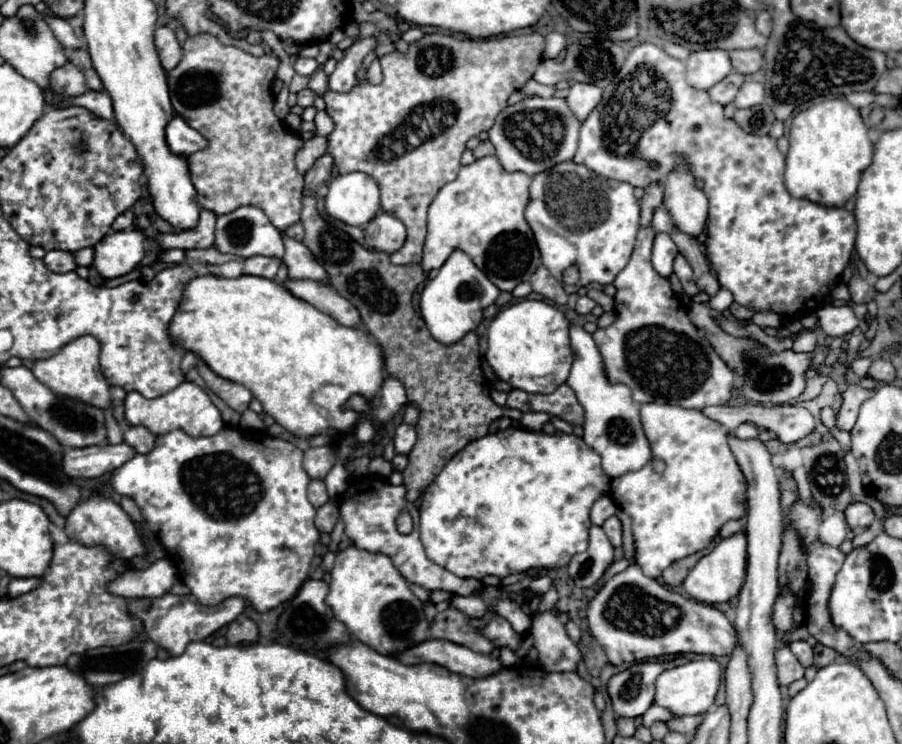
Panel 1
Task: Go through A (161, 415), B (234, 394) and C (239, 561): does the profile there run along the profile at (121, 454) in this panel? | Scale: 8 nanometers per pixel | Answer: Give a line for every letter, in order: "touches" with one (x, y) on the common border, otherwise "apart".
A: apart
B: apart
C: touches (123, 464)

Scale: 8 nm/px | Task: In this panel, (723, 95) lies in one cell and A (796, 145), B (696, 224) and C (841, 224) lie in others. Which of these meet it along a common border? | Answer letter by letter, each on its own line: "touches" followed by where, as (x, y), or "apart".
A: apart
B: apart
C: touches (715, 101)

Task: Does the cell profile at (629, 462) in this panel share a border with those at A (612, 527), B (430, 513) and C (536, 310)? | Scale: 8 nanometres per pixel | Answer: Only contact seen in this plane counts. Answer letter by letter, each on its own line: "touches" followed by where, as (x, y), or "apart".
A: apart
B: touches (596, 454)
C: touches (572, 353)

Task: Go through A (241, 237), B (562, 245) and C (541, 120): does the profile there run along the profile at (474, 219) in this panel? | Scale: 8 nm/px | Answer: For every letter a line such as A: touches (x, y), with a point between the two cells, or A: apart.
A: apart
B: touches (529, 224)
C: touches (511, 171)

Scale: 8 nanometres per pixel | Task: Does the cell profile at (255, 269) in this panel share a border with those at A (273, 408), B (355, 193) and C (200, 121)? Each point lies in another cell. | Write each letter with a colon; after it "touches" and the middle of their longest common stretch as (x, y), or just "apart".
A: touches (259, 275)
B: apart
C: apart

